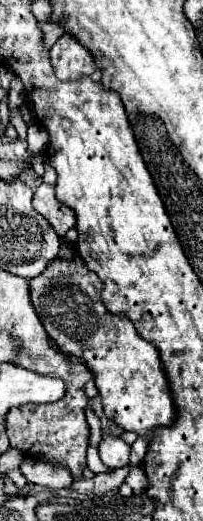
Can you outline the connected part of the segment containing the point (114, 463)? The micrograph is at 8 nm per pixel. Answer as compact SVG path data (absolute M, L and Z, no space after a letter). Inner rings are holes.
M105 437L99 445L99 455L101 455L101 461L111 471L115 471L129 463L129 445L119 437Z

